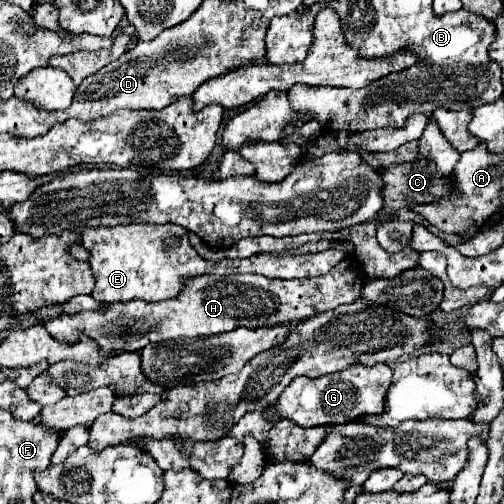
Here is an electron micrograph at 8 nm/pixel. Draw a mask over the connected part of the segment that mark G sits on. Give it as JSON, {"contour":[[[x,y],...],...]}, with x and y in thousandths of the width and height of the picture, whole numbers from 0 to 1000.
{"contour":[[[698,724],[694,732],[639,744],[631,752],[587,748],[575,768],[556,784],[552,800],[540,804],[528,823],[540,835],[575,831],[595,847],[635,847],[651,839],[694,839],[714,823],[750,823],[762,808],[766,772],[774,768],[778,732],[770,724]]]}

